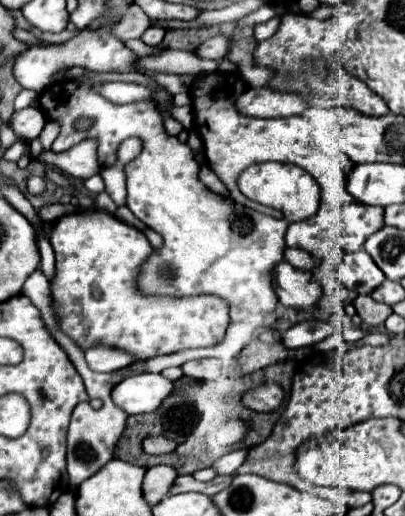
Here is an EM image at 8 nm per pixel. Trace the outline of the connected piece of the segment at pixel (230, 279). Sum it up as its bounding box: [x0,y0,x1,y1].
[39,76,289,312]

